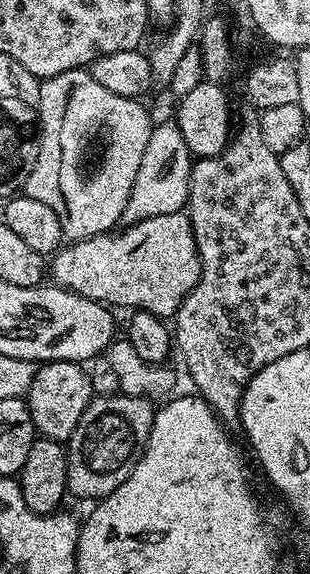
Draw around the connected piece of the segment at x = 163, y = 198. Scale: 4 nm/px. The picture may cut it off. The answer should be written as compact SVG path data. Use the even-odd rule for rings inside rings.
M158 123L152 129L149 142L145 146L145 155L141 156L141 165L137 170L129 201L125 204L125 211L122 212L121 224L128 226L152 216L180 213L187 204L192 165L193 155L181 136L178 123Z

